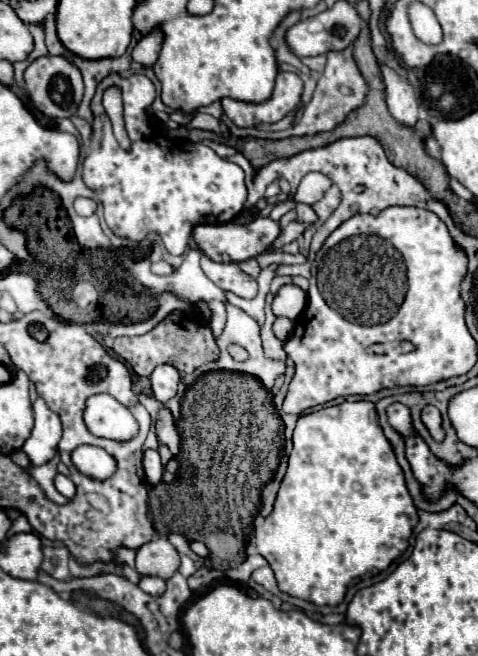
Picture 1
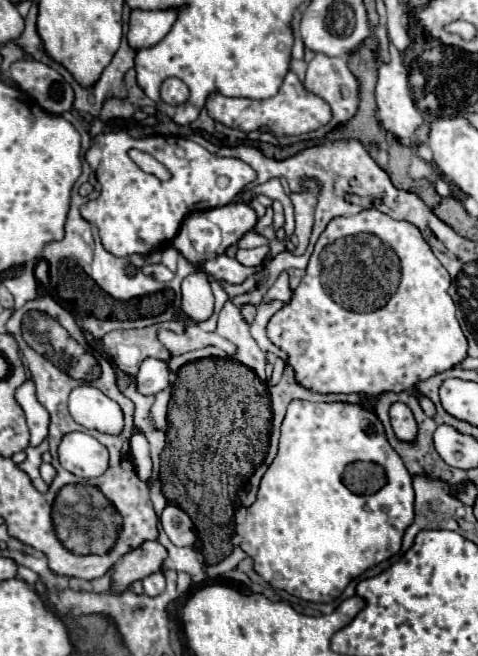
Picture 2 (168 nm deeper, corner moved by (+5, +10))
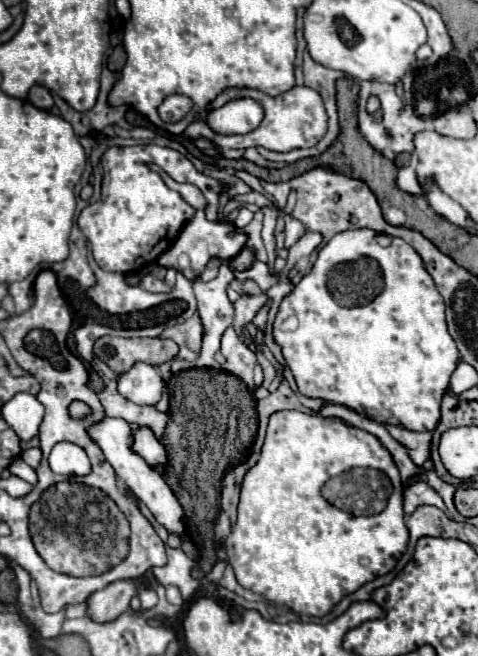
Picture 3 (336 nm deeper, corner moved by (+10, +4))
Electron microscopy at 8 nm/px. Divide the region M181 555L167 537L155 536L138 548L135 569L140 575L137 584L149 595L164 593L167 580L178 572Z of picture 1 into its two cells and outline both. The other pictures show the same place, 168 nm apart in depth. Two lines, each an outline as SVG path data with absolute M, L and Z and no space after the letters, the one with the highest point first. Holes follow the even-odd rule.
M155 536L138 548L135 557L136 572L168 580L178 572L181 555L167 537Z
M142 575L137 585L145 593L158 596L164 593L167 587L167 580L160 579L160 577L155 577L153 575Z

